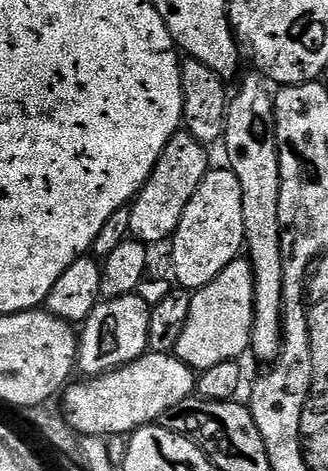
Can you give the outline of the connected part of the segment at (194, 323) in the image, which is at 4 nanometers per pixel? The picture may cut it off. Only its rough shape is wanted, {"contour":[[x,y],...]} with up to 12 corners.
{"contour":[[253,265],[193,292],[175,355],[198,373],[250,351]]}

